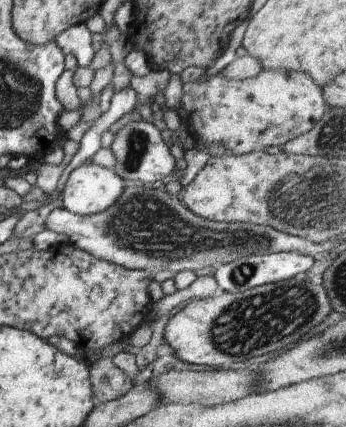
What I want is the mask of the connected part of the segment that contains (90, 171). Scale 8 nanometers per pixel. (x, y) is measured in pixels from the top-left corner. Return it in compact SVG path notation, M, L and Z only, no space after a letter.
M81 164L69 172L59 193L61 207L85 216L110 207L124 187L124 181L110 168Z

